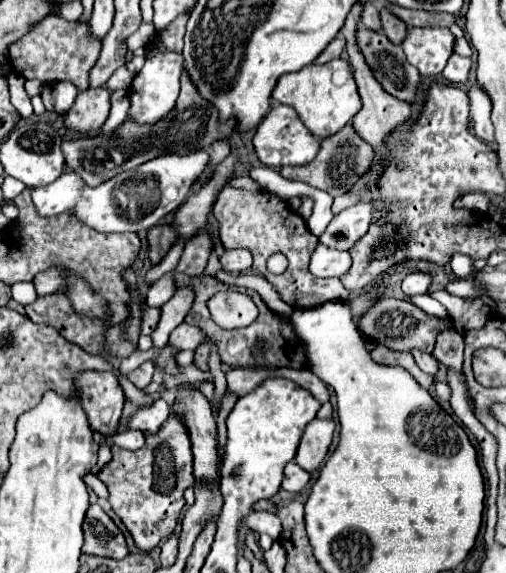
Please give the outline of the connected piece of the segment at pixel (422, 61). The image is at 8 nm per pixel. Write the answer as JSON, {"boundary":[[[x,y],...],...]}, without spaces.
{"boundary":[[[414,27],[406,35],[402,49],[406,59],[424,77],[438,77],[454,49],[454,35],[446,27]]]}

